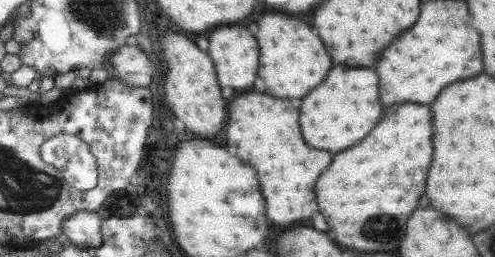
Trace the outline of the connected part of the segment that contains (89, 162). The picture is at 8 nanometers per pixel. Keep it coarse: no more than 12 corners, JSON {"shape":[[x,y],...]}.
{"shape":[[58,134],[42,160],[78,192],[91,191],[96,157],[80,137]]}

